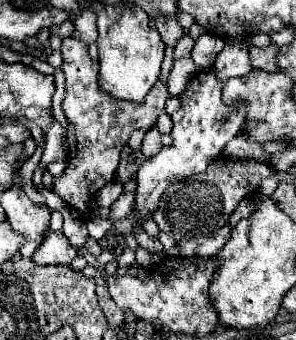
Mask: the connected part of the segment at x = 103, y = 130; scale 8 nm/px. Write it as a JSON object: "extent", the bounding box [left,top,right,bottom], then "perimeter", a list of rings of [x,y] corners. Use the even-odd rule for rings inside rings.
{"extent":[54,37,170,215],"perimeter":[[[74,37],[62,39],[62,71],[66,75],[66,97],[62,107],[68,115],[68,165],[62,177],[54,181],[54,191],[78,213],[86,215],[94,207],[96,193],[110,181],[114,181],[114,173],[120,161],[120,153],[134,129],[154,127],[158,115],[164,113],[164,101],[170,97],[166,83],[156,83],[146,95],[144,103],[120,101],[108,95],[98,85],[98,63],[90,59],[88,47]]]}

